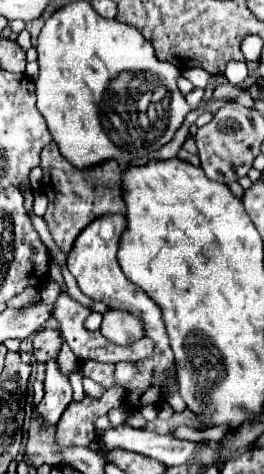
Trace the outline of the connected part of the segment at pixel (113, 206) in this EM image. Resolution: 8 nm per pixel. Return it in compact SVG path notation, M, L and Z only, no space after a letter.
M50 142L42 154L40 154L40 168L44 172L42 178L42 190L48 196L48 210L44 214L44 220L50 228L50 234L54 242L60 246L64 254L72 248L76 236L86 228L92 220L104 216L104 214L124 214L126 204L122 200L120 192L120 164L116 160L104 160L90 168L76 168L70 164L58 150L56 142Z

